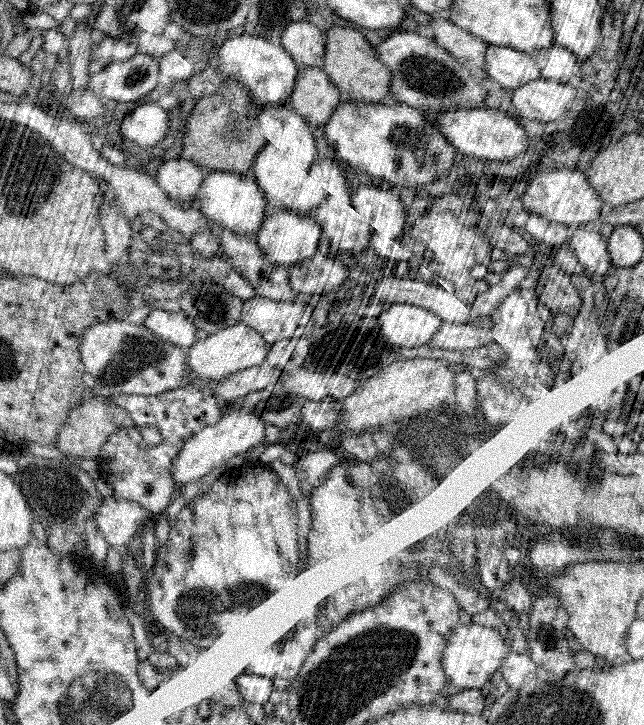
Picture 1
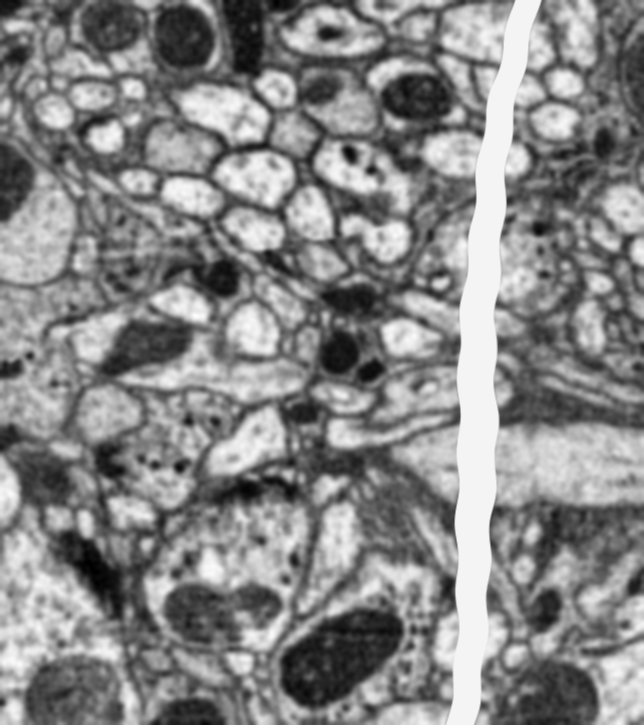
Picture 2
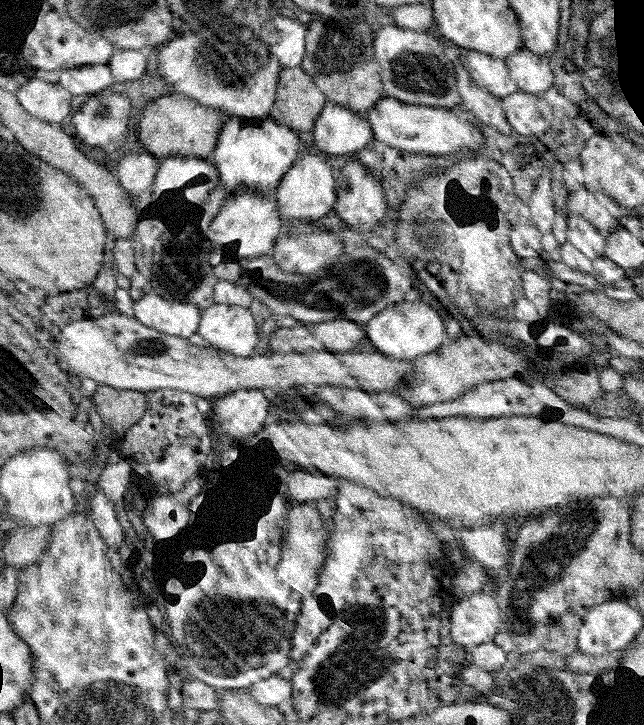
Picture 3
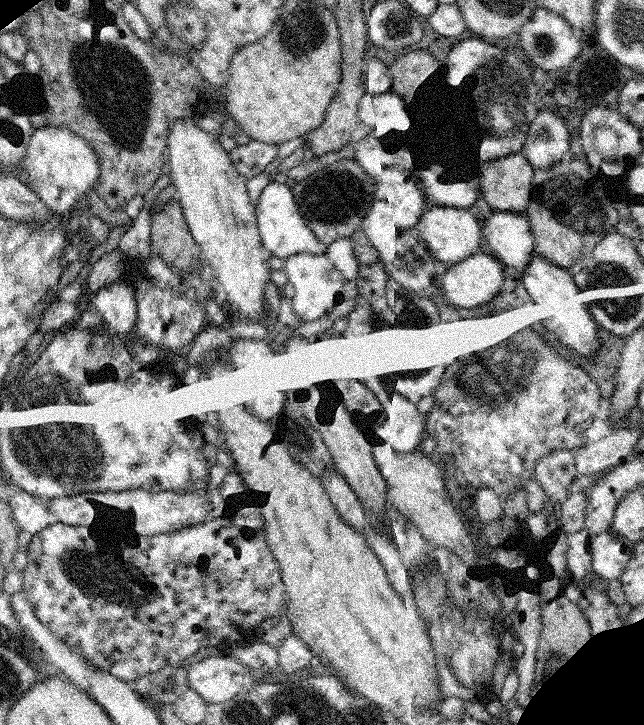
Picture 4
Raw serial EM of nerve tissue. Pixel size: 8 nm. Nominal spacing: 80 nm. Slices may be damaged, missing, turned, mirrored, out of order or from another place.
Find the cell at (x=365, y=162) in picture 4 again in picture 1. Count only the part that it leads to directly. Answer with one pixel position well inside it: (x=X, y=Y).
(x=237, y=203)

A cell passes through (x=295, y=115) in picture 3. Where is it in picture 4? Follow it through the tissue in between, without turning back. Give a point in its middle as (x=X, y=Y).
(x=504, y=184)

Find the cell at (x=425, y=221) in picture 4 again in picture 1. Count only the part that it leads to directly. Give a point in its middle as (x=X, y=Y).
(x=347, y=218)

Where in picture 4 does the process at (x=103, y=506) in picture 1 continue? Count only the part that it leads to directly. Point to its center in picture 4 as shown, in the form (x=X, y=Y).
(x=117, y=306)

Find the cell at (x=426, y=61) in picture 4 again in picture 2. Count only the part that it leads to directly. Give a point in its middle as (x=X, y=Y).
(x=176, y=148)

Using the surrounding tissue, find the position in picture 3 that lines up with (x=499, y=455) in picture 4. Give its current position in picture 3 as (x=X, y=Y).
(x=497, y=267)

